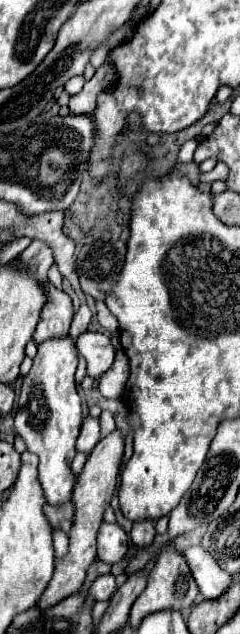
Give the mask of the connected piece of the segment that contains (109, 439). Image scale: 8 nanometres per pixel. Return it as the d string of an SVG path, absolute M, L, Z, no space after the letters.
M114 429L110 435L98 441L98 445L92 449L82 473L76 477L72 503L76 507L76 523L70 531L70 551L64 557L64 561L56 561L56 571L52 577L52 585L48 585L48 593L44 593L44 601L40 601L40 609L44 605L54 605L56 601L76 593L86 579L86 571L96 559L96 535L100 531L100 525L104 523L104 509L112 501L112 493L118 481L120 463L124 457L124 435L122 431Z

